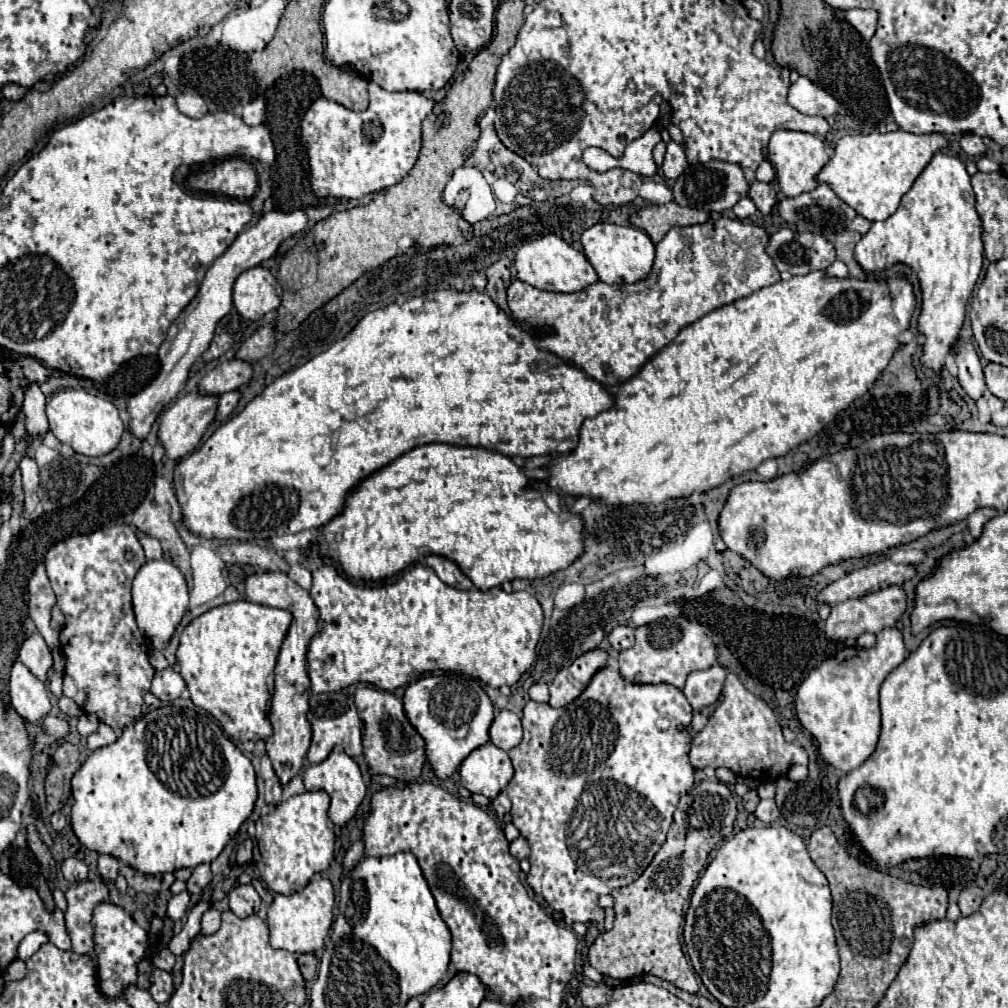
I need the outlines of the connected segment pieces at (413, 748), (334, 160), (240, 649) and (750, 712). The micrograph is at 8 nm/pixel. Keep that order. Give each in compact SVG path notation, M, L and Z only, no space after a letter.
M362 685L354 693L354 703L362 721L363 756L370 771L394 777L398 781L418 779L426 761L424 739L410 725L402 701L390 691Z
M374 81L368 83L368 93L370 93L370 107L364 113L354 113L346 109L338 111L338 103L328 101L326 97L318 97L302 117L300 141L308 151L310 183L316 197L360 199L368 193L376 193L390 185L396 185L414 167L422 147L422 121L432 111L434 101L422 97L416 91L388 93Z
M234 601L196 617L180 635L176 659L196 707L216 717L230 739L258 741L272 735L268 719L274 693L274 665L292 613L250 601Z
M728 673L722 687L722 697L710 715L708 725L694 735L688 757L694 769L726 767L736 775L758 781L776 781L794 763L808 765L808 753L782 737L780 723L770 705L750 693L734 673Z

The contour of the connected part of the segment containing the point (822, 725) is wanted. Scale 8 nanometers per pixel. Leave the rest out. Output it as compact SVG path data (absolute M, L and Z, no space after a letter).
M886 627L878 633L876 647L850 647L836 653L832 659L826 659L816 667L798 687L794 701L796 717L802 727L814 735L820 755L830 765L848 773L872 755L880 735L880 685L886 675L906 659L906 655L902 633L894 627Z

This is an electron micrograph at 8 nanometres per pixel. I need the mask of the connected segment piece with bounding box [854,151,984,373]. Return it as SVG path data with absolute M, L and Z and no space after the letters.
M938 151L902 197L898 211L882 223L872 223L854 251L854 259L868 275L890 269L896 263L914 271L922 293L918 333L924 335L924 343L920 363L936 373L942 371L946 355L954 353L954 343L960 339L966 317L966 303L982 271L982 221L974 205L976 197L964 163Z

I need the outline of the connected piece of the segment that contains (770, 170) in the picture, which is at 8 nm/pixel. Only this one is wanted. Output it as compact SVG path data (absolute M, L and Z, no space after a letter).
M762 161L760 167L756 169L756 179L770 183L770 181L774 179L774 167L772 167L768 161Z

